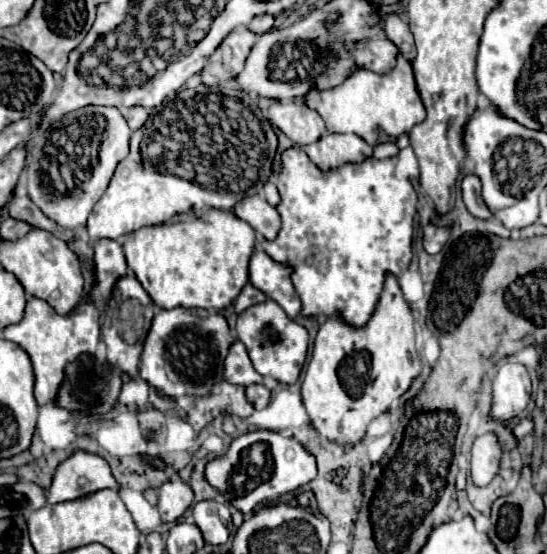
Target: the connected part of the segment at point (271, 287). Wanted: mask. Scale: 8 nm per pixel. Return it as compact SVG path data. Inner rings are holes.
M255 250L249 262L249 282L267 298L275 300L289 318L301 312L301 300L291 284L291 268L271 260L263 250Z

